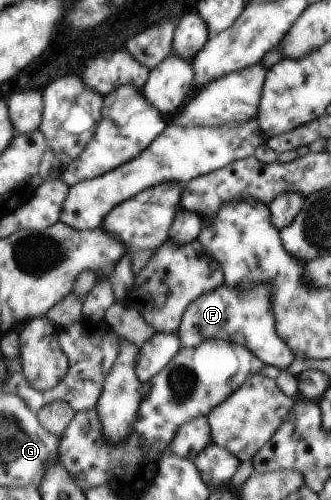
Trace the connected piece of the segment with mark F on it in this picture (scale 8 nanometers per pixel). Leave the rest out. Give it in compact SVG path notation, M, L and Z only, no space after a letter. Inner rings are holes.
M271 283L253 286L243 291L220 285L210 293L204 293L190 302L180 321L176 336L181 348L193 349L206 339L222 339L246 347L264 363L279 368L280 372L294 360L294 354L287 343L280 338L271 310Z

